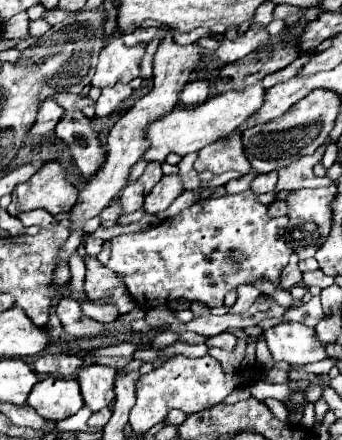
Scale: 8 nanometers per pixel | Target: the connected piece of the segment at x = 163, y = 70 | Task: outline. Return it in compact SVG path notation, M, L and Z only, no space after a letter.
M167 33L163 37L163 41L159 43L159 49L153 57L153 89L141 97L111 129L109 137L107 137L107 161L103 165L103 169L97 173L97 177L89 179L87 185L83 185L83 189L79 191L79 203L71 209L69 213L69 221L71 225L75 227L75 231L71 233L71 237L67 239L65 247L61 247L61 255L59 255L59 267L55 271L55 285L61 287L69 277L69 265L67 265L67 259L71 253L77 251L77 245L81 243L81 237L83 237L83 223L95 215L99 215L117 195L119 191L127 185L127 173L129 169L141 159L141 155L147 151L149 147L149 141L145 139L145 127L153 121L153 119L159 119L161 115L167 115L169 111L175 109L177 105L177 97L181 93L181 89L185 87L185 83L189 83L189 75L191 71L197 69L197 63L201 59L201 45L199 43L193 43L193 45L187 45L187 47L181 47L173 41L173 33Z

